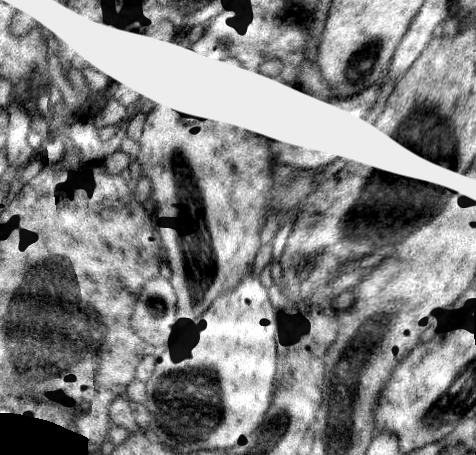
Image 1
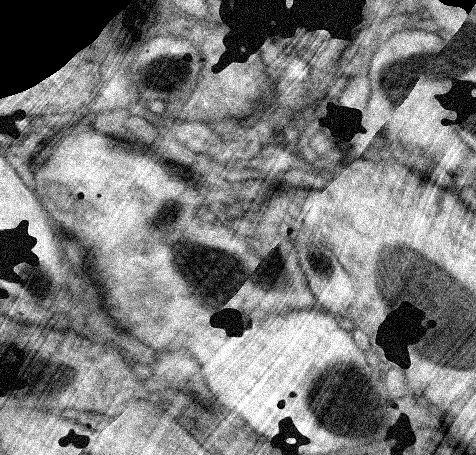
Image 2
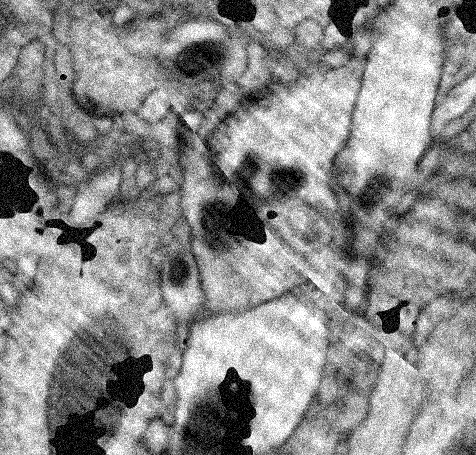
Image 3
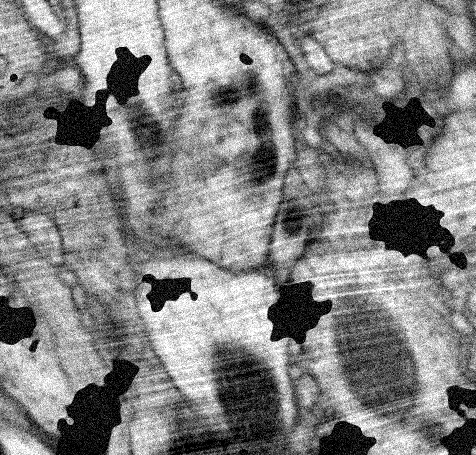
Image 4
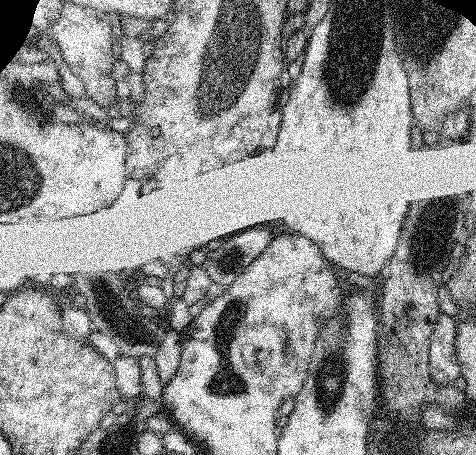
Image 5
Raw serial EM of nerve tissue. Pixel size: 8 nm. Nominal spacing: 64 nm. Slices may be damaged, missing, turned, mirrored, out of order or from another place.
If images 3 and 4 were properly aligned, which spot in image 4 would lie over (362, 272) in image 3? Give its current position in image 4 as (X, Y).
(132, 193)

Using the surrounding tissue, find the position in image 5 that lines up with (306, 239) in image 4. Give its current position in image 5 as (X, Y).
(229, 238)

